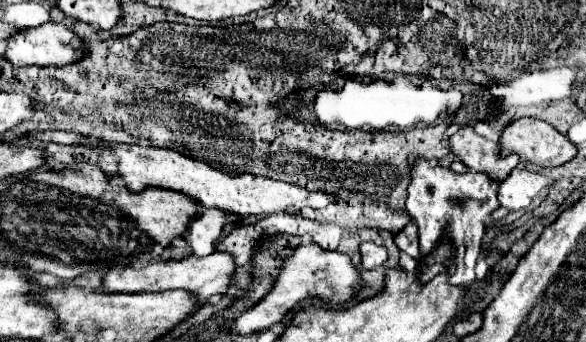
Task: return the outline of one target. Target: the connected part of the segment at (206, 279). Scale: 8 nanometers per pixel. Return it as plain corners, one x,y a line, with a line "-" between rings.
212,253
206,257
184,257
180,261
168,261
164,265
152,261
136,261
132,266
114,266
107,270
102,279
100,291
106,293
142,293
142,291
170,291
184,289
192,293
200,303
210,299
212,295
220,295
228,289
234,273
234,261
228,253

